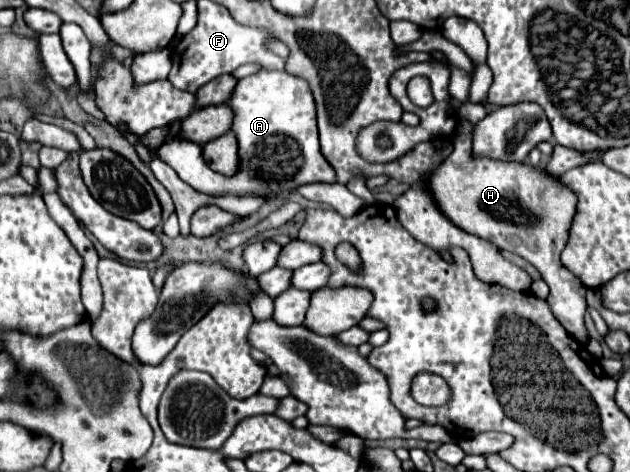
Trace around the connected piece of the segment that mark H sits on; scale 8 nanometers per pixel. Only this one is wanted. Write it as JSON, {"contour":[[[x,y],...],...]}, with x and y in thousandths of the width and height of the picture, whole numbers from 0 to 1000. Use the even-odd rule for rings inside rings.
{"contour":[[[727,248],[717,294],[721,320],[679,379],[683,409],[698,447],[740,494],[759,498],[797,532],[838,549],[873,608],[873,629],[867,638],[879,672],[917,727],[930,731],[937,718],[927,693],[927,663],[933,650],[930,608],[889,557],[889,536],[902,515],[902,489],[914,456],[914,409],[892,392],[886,375],[854,362],[838,345],[784,341],[778,333],[752,328],[749,261],[733,248]]]}

